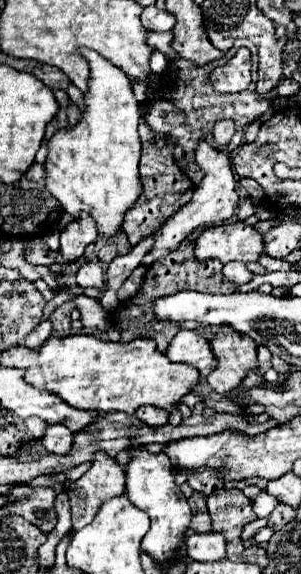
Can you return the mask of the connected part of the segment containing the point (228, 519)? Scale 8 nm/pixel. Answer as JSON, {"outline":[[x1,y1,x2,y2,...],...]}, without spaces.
{"outline":[[227,490,207,496,207,510,213,520,213,530,226,534,243,530,249,522,257,520,251,500,241,490]]}

